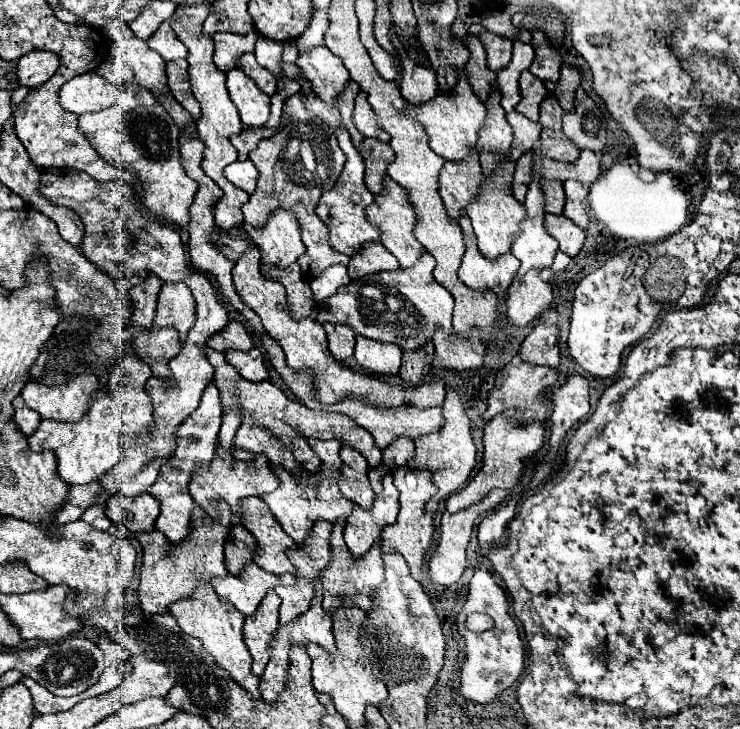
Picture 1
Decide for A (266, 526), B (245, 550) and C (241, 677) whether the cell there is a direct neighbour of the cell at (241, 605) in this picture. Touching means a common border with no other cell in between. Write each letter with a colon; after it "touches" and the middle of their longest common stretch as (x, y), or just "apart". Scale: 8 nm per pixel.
A: touches (274, 573)
B: touches (243, 569)
C: touches (226, 602)

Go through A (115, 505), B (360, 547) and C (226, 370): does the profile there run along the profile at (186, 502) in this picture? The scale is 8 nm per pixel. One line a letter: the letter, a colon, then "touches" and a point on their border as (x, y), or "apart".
A: touches (160, 507)
B: apart
C: touches (219, 394)

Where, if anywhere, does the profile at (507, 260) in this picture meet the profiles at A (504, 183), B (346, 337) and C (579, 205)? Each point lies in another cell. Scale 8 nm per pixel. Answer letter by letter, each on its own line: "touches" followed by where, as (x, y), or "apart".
A: touches (477, 244)
B: apart
C: apart

